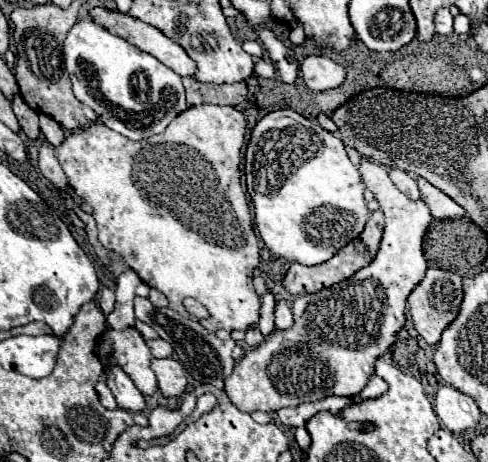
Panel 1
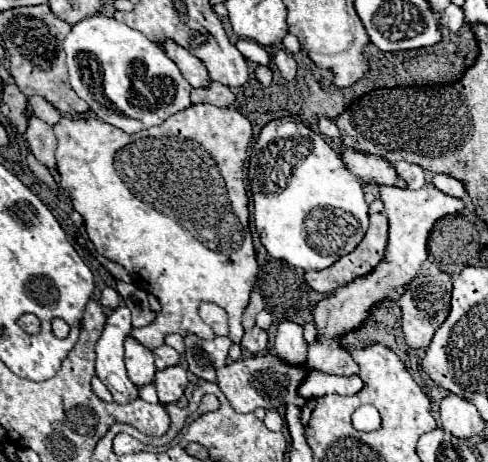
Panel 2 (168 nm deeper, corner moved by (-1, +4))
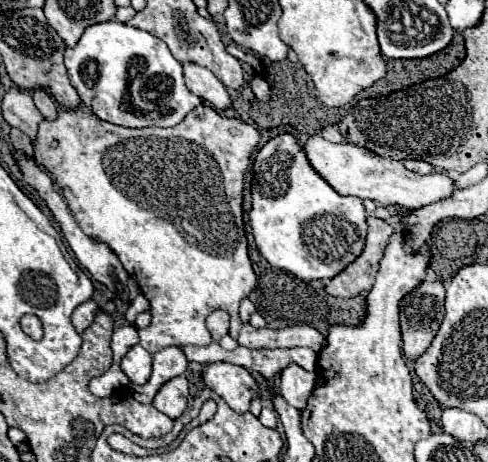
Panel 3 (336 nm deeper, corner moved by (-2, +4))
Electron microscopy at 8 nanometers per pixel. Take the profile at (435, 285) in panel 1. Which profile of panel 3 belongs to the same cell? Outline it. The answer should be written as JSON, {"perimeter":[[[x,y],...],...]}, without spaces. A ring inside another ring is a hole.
{"perimeter":[[[440,280],[420,282],[400,302],[400,324],[404,356],[416,360],[434,340],[444,318],[444,284]]]}

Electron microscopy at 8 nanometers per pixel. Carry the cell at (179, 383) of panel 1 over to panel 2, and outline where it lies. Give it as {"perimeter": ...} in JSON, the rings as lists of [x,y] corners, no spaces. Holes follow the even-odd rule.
{"perimeter":[[[181,366],[177,368],[165,368],[155,374],[155,388],[161,404],[173,404],[177,402],[187,386],[187,374]]]}

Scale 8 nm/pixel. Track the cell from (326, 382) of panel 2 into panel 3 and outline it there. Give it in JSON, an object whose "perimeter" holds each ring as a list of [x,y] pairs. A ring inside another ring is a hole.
{"perimeter":[[[288,364],[282,370],[282,396],[290,406],[298,410],[304,410],[310,392],[314,392],[318,384],[322,384],[322,380],[318,380],[316,370],[306,372],[304,368],[298,368],[298,364]]]}

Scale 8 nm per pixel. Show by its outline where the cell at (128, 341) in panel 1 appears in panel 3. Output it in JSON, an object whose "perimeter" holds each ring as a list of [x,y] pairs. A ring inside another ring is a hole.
{"perimeter":[[[136,344],[126,352],[120,366],[132,384],[146,384],[152,372],[152,354],[146,352],[140,344]]]}

